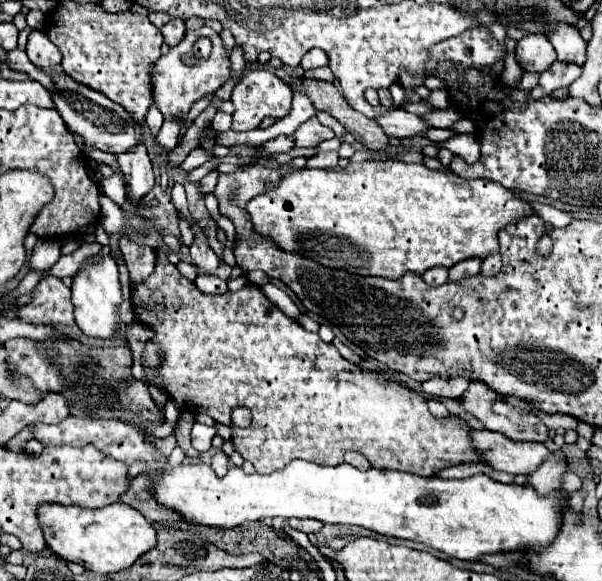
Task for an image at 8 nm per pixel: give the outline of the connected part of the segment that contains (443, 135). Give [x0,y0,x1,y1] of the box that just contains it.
[424,129,458,143]

